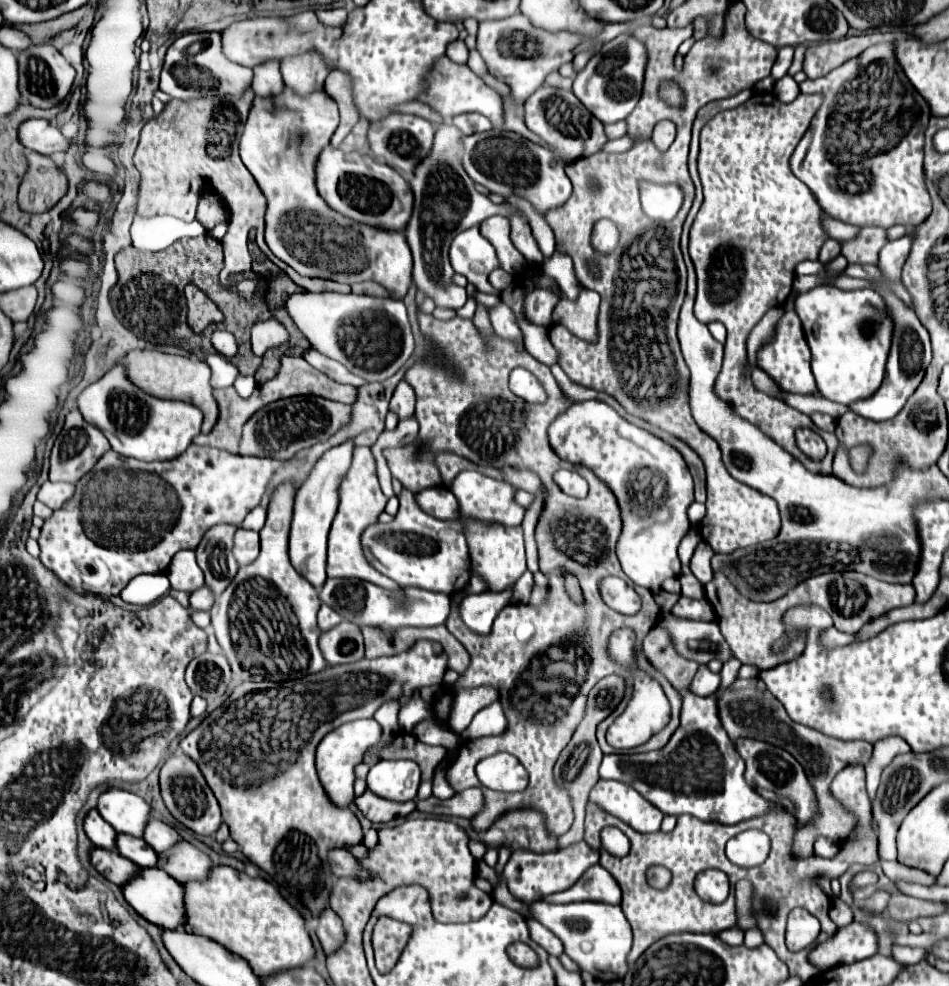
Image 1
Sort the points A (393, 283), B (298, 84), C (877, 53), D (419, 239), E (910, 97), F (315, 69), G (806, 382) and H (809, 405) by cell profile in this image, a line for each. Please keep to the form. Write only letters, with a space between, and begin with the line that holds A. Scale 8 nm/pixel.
A
B F
C E
D
G
H

